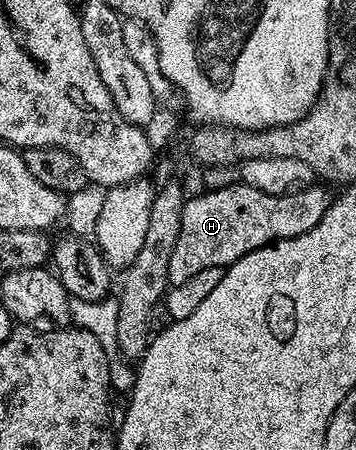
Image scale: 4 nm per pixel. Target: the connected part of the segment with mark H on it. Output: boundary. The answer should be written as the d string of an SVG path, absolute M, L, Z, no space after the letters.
M242 183L234 184L199 193L196 197L188 196L184 200L181 235L177 235L177 247L173 247L173 256L169 258L171 285L193 279L193 275L197 275L197 271L205 271L205 267L224 270L234 261L241 260L246 253L275 241L305 235L305 231L321 223L321 215L329 211L333 200L333 193L323 183L312 183L285 195L265 195L265 191L257 191Z

